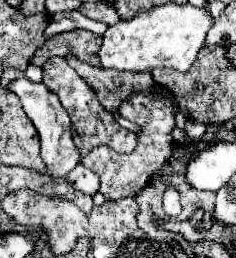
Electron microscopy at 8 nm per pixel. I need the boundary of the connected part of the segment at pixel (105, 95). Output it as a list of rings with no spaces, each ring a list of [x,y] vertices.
[[[72,53],[66,55],[66,61],[72,69],[78,71],[78,75],[82,79],[86,79],[86,83],[94,89],[94,93],[98,95],[100,105],[114,113],[120,103],[124,99],[128,99],[132,93],[146,93],[150,91],[152,85],[152,75],[150,73],[142,73],[142,75],[108,75],[106,69],[98,69],[92,67],[84,61],[80,61],[78,57],[74,57]]]

